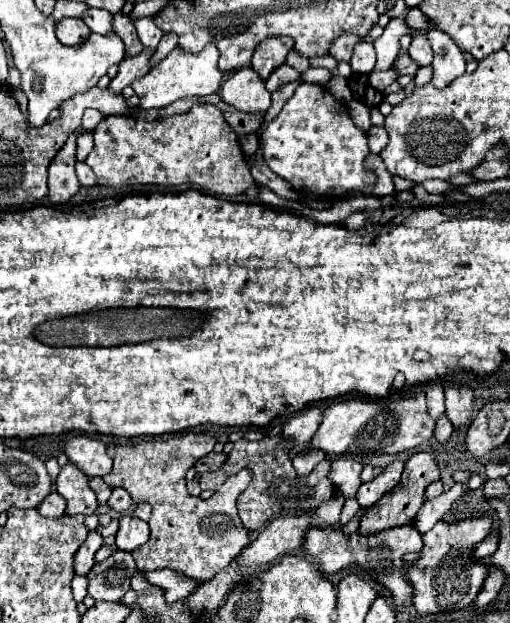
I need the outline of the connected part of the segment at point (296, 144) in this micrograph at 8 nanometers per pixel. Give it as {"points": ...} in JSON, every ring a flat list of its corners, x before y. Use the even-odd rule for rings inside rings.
{"points":[[300,83,284,103,278,117,262,133,262,153,268,167,288,181,294,191,318,197,368,193,376,177,364,169,368,151,366,133,356,127,344,103,336,101,322,85]]}

